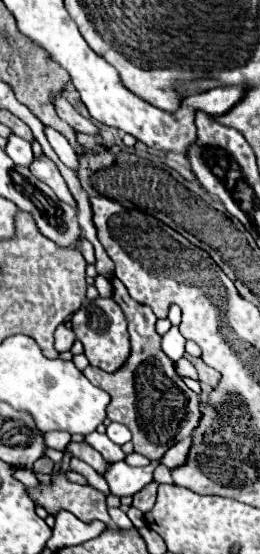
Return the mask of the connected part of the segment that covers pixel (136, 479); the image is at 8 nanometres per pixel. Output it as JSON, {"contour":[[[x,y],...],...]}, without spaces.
{"contour":[[[118,461],[112,463],[104,479],[108,481],[108,487],[114,495],[134,495],[152,481],[154,467],[156,463],[150,463],[148,467],[130,467],[126,461]]]}

